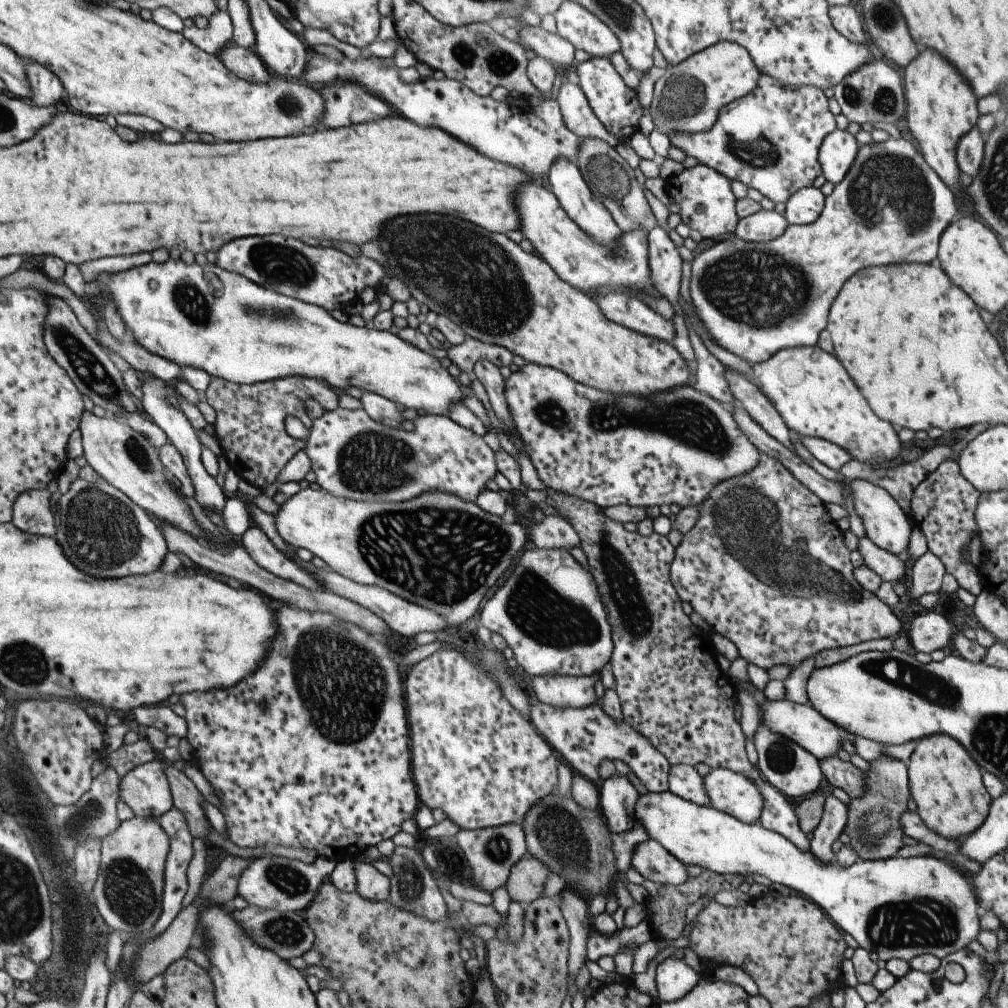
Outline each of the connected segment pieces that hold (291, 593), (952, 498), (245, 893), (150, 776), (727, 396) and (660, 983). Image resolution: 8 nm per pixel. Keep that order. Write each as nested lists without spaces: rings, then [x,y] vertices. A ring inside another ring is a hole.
[[[157,522],[157,526],[159,526],[159,530],[163,535],[168,551],[177,554],[179,554],[179,552],[185,554],[195,566],[199,566],[199,568],[203,568],[203,570],[209,570],[209,572],[215,572],[215,574],[221,574],[221,576],[227,576],[227,578],[238,580],[241,585],[245,584],[245,586],[251,586],[251,588],[255,588],[255,590],[259,590],[259,592],[263,592],[263,594],[267,594],[267,596],[271,596],[271,598],[275,598],[275,600],[287,602],[289,606],[295,606],[295,608],[299,610],[321,611],[332,614],[333,617],[356,624],[366,633],[375,635],[384,640],[389,639],[393,633],[378,616],[375,616],[372,612],[369,612],[369,610],[359,606],[357,603],[341,598],[336,594],[328,593],[327,591],[309,591],[293,581],[279,578],[263,570],[251,560],[251,557],[242,546],[233,547],[229,552],[221,552],[205,542],[196,541],[195,537],[192,537],[188,532],[184,533],[184,530],[181,530],[175,525]]]
[[[946,459],[915,487],[910,498],[910,521],[925,536],[928,550],[943,563],[946,573],[955,578],[958,586],[973,596],[982,589],[980,576],[975,566],[962,559],[962,553],[973,534],[977,536],[974,512],[979,495],[980,492],[962,477],[957,463]]]
[[[277,855],[251,859],[248,867],[238,878],[236,894],[241,896],[247,904],[257,908],[302,913],[313,900],[319,885],[325,882],[335,865],[336,862],[327,857],[317,857],[311,864]]]
[[[158,756],[149,762],[136,766],[124,777],[119,777],[117,794],[119,799],[133,811],[134,816],[157,820],[172,807],[172,796],[164,773],[164,766],[165,761]]]
[[[685,314],[684,319],[686,320],[691,350],[693,350],[697,361],[695,372],[692,374],[691,386],[731,410],[729,407],[732,406],[734,398],[724,379],[724,366],[703,346],[699,336],[691,329]]]
[[[664,959],[655,967],[657,1003],[668,1003],[685,996],[699,979],[700,974],[685,964],[683,959]]]

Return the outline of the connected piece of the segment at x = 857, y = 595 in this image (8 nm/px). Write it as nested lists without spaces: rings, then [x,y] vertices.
[[[760,454],[758,463],[753,470],[740,477],[730,478],[715,485],[709,491],[708,497],[697,508],[700,512],[699,518],[693,528],[682,536],[681,541],[674,548],[668,577],[680,600],[690,604],[692,611],[697,612],[714,633],[719,633],[721,636],[728,638],[736,646],[738,656],[746,664],[755,664],[755,666],[765,670],[773,668],[773,666],[779,666],[779,664],[788,664],[795,668],[803,659],[811,655],[815,656],[822,650],[852,647],[875,639],[891,639],[900,633],[901,624],[893,615],[891,607],[883,604],[874,593],[861,588],[853,578],[849,551],[844,545],[842,532],[825,511],[824,503],[810,490],[807,490],[806,486],[793,478],[793,475],[780,462],[769,458],[767,455]]]

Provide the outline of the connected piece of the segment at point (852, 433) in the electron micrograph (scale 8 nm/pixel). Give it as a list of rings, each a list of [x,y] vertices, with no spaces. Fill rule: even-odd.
[[[816,344],[778,350],[767,360],[755,363],[750,378],[781,416],[783,424],[801,437],[832,442],[853,459],[871,466],[889,462],[901,448],[897,429],[875,416],[837,358]]]

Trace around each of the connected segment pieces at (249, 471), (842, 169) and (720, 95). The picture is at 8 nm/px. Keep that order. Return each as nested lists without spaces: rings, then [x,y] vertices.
[[[297,375],[252,385],[238,385],[210,377],[210,384],[204,394],[205,402],[216,412],[212,426],[224,466],[233,469],[240,480],[248,482],[258,491],[275,484],[277,474],[287,464],[287,460],[305,446],[303,439],[285,433],[285,416],[297,418],[309,429],[312,420],[305,413],[305,400],[315,400],[324,412],[338,407],[338,392],[325,381]]]
[[[835,129],[821,141],[818,163],[827,182],[836,185],[847,174],[857,149],[855,138],[845,130]]]
[[[731,41],[716,42],[690,57],[687,57],[678,65],[667,66],[663,75],[652,87],[651,104],[645,112],[651,115],[654,128],[668,136],[669,133],[689,133],[706,131],[718,117],[719,109],[731,101],[737,100],[751,92],[757,86],[758,78],[761,76],[755,63],[749,56],[747,50],[737,43]]]

